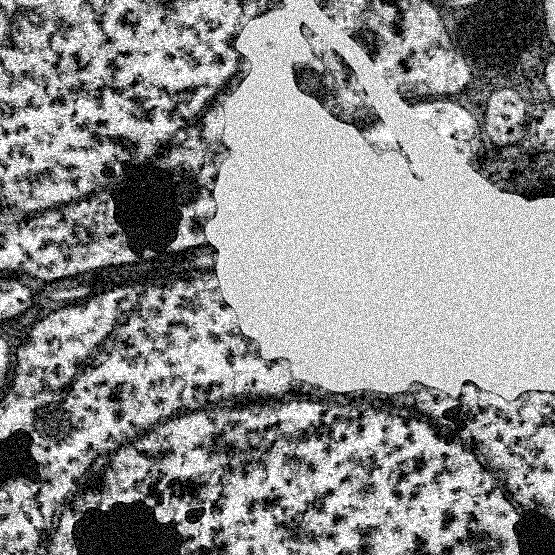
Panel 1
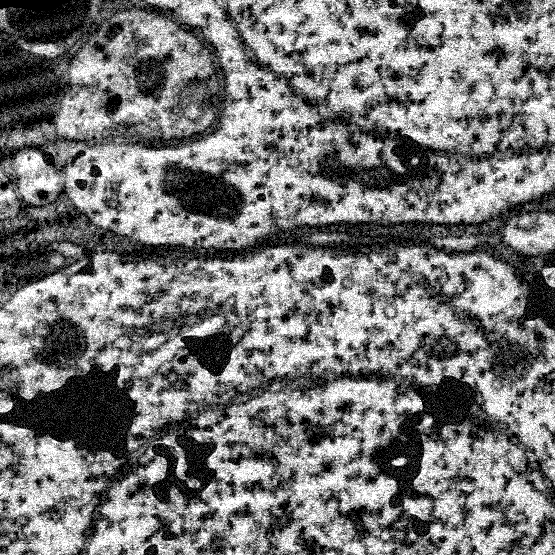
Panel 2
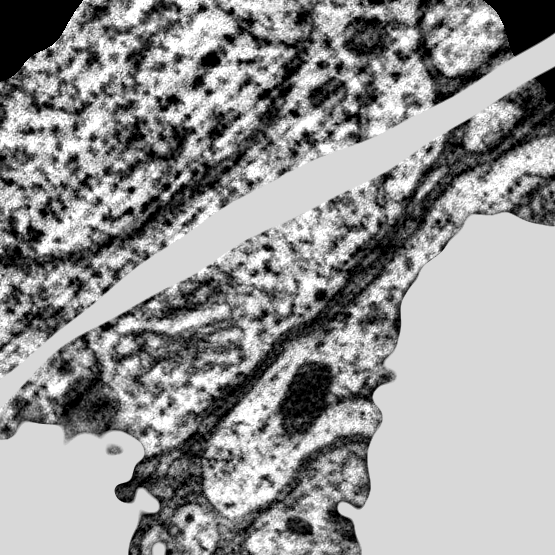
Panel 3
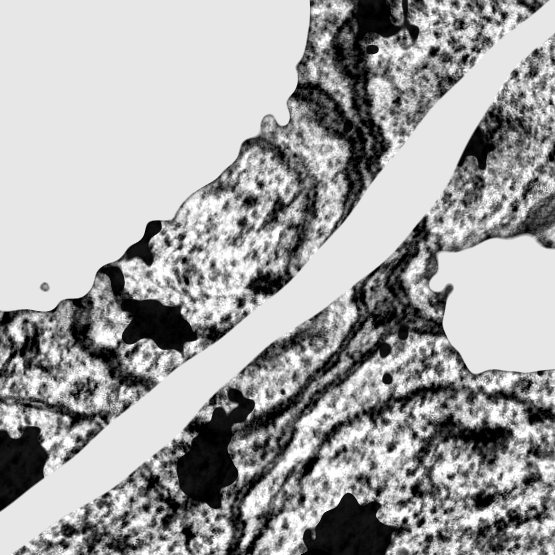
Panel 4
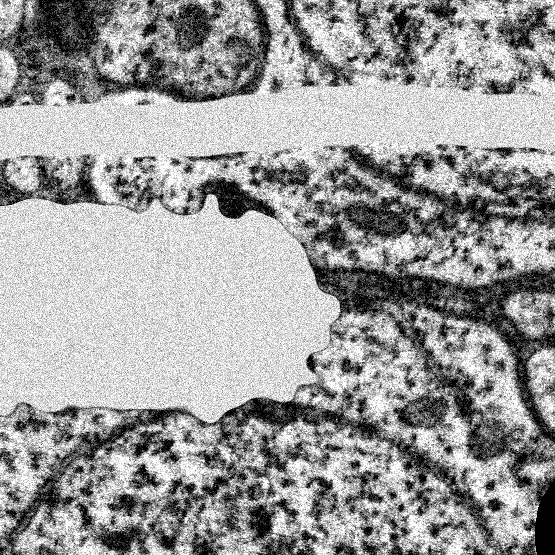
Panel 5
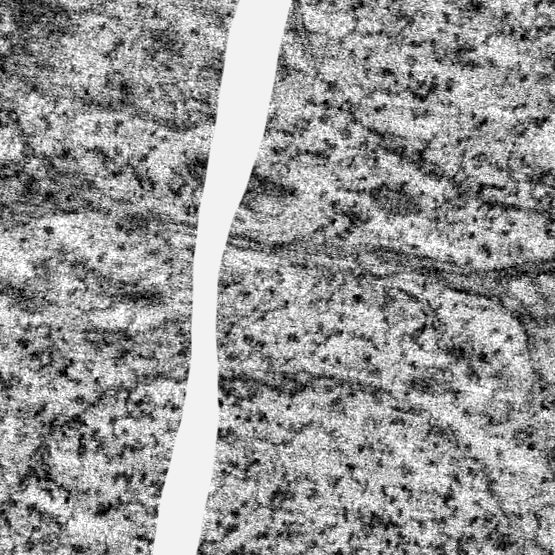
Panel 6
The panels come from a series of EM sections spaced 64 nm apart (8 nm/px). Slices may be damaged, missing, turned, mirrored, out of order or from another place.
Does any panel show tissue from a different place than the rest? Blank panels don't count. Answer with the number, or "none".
4

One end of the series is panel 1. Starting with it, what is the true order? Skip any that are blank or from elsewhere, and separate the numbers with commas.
1, 2, 3, 5, 6

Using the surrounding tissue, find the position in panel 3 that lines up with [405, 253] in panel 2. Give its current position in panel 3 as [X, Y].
[391, 214]

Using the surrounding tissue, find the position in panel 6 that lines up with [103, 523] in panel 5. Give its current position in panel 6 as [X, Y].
[93, 496]

